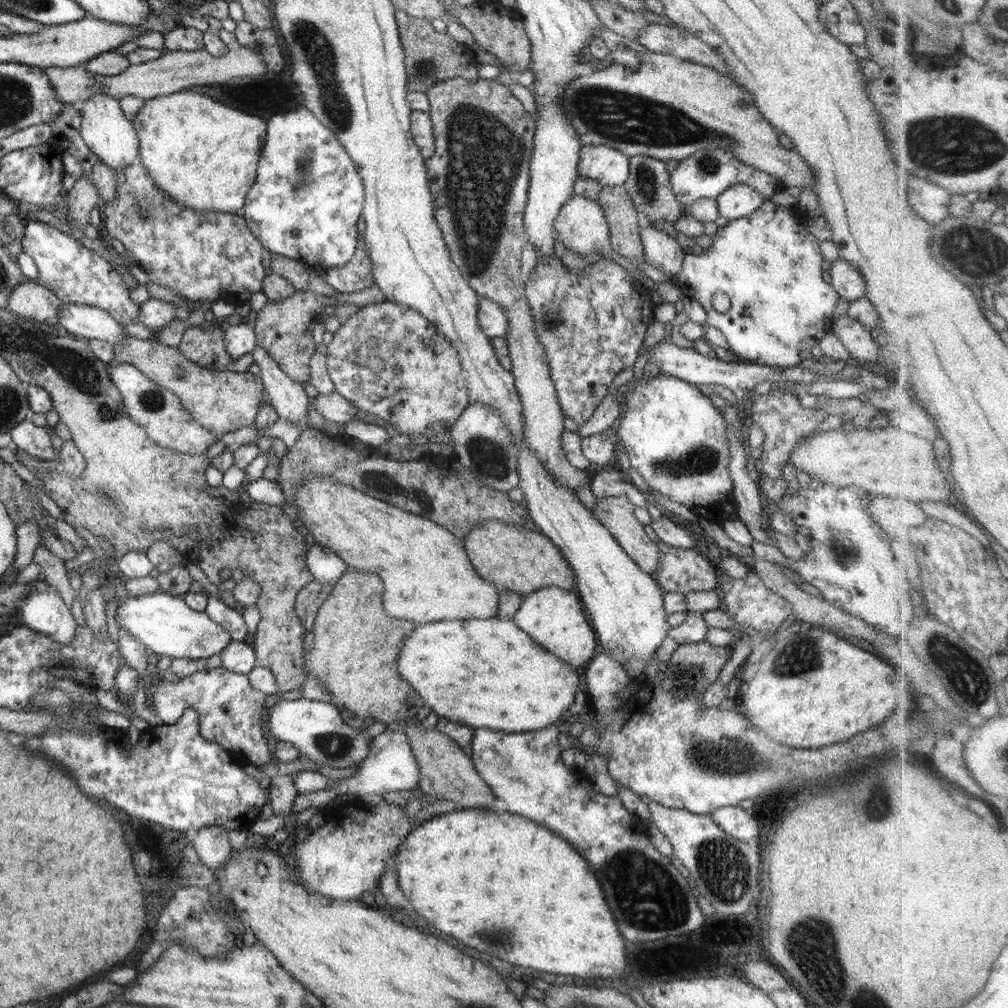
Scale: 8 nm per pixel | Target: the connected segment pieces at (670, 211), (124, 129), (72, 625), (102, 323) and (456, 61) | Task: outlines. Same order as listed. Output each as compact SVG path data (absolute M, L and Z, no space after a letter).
M642 154L629 157L629 175L623 185L640 214L641 222L672 227L681 216L682 205L671 190L669 176L670 173L663 160Z
M99 92L84 102L76 103L75 106L81 112L80 134L83 141L103 164L116 172L139 161L138 135L133 122L122 112L118 99Z
M41 576L41 579L39 589L35 593L30 593L30 595L26 594L17 608L17 610L22 612L24 627L49 635L50 638L56 639L58 643L69 644L77 633L76 620L58 591L49 584L46 584L43 576Z
M62 303L59 306L57 317L62 329L66 329L75 337L82 337L88 341L100 339L114 346L119 345L121 340L128 335L109 312L96 307Z
M395 10L401 46L405 55L408 91L425 92L435 82L445 78L464 77L469 81L477 81L479 63L469 44L458 44L448 33L434 30L431 21L414 18L402 10Z

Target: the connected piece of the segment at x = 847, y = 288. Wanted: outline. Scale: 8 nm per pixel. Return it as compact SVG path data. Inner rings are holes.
M839 258L829 269L832 278L830 284L842 298L854 301L865 296L866 281L856 265Z

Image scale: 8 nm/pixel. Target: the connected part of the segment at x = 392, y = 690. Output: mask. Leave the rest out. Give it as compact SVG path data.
M347 569L347 572L333 585L331 593L323 602L316 615L313 627L313 643L309 651L305 652L305 673L312 674L329 692L329 702L339 708L347 718L349 715L365 719L368 722L401 722L406 718L413 718L424 706L422 697L400 675L398 675L397 658L400 644L406 636L416 628L416 624L408 620L390 618L382 608L382 580L368 572Z

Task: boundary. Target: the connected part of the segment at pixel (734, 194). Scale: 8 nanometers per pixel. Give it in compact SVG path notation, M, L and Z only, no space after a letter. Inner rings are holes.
M734 184L716 199L719 216L729 220L742 219L767 201L762 195L747 184Z

